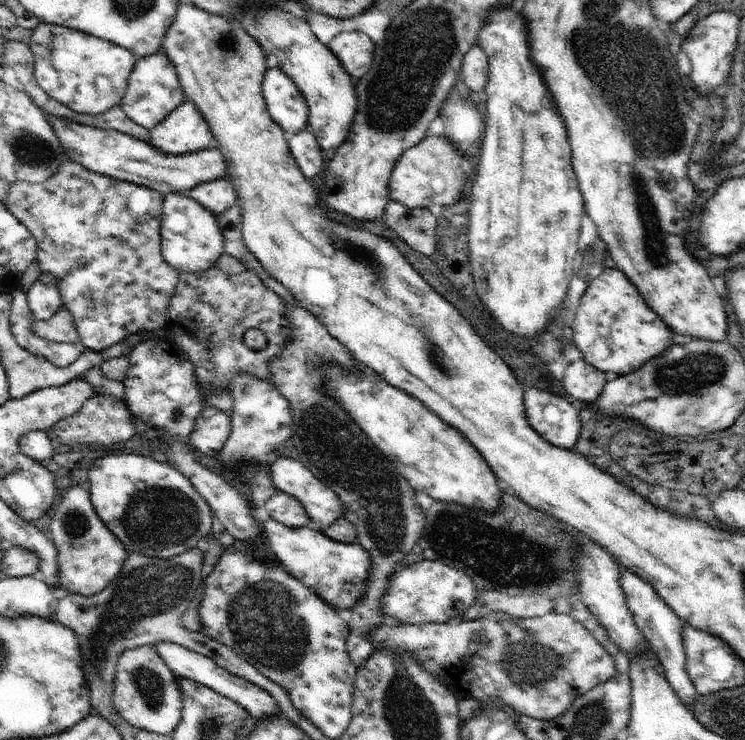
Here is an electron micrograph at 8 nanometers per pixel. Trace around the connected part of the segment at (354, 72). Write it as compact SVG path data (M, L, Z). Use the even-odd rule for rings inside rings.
M359 30L340 32L328 48L338 57L346 72L358 82L370 70L374 60L375 43Z

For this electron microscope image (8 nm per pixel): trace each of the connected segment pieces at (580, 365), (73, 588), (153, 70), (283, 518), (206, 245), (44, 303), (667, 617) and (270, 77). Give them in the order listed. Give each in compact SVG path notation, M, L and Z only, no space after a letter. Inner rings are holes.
M584 359L570 363L561 381L571 401L586 402L586 405L598 400L607 383L605 372L596 370Z
M78 485L66 492L60 504L54 506L50 513L48 531L58 552L58 584L64 588L63 593L94 596L120 574L129 553L102 522L86 489Z
M162 50L141 57L136 61L128 79L128 86L121 100L124 114L146 130L158 126L175 108L185 101L184 91L178 80L176 68Z
M280 491L268 498L265 508L271 519L292 528L306 527L311 519L297 498Z
M168 193L163 198L161 214L161 253L170 266L179 272L208 270L225 252L224 237L217 215L198 204L194 198L180 193Z
M43 278L36 279L36 282L30 286L26 298L36 321L45 321L54 316L59 308L64 307L58 284Z
M621 567L619 581L622 585L622 592L626 595L626 606L634 618L634 624L640 628L640 632L645 636L652 650L658 654L666 680L676 690L681 702L694 706L697 692L686 672L686 652L682 648L682 628L685 622L662 600L651 584L634 574L633 571Z
M279 66L267 69L263 80L263 96L272 120L274 120L287 135L293 136L297 132L308 128L309 108L306 98L304 98L302 92L296 88L294 80Z

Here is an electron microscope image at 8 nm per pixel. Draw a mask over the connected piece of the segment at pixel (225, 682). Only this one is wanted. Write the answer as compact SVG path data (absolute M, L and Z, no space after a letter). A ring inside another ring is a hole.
M160 642L154 644L154 650L158 652L160 658L164 659L164 664L167 664L172 669L172 672L174 672L178 679L187 678L195 680L215 690L218 694L222 694L222 696L234 700L236 704L240 704L248 710L253 723L260 722L260 720L270 720L272 716L283 715L282 708L280 708L278 702L272 698L272 694L268 694L266 690L262 690L262 688L248 682L248 680L230 674L230 672L220 668L220 666L207 656L188 650L188 648L174 642Z

